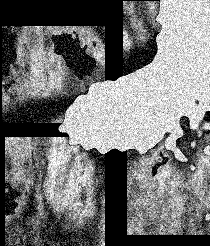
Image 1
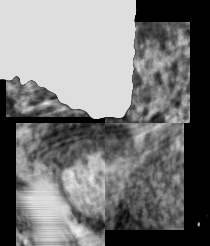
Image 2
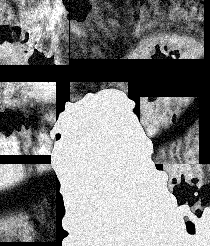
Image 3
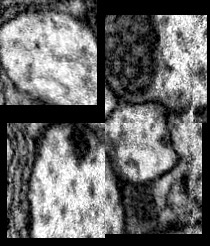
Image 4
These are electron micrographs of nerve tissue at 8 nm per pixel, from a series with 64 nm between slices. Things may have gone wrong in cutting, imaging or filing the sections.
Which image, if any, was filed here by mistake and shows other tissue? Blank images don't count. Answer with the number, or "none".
2

